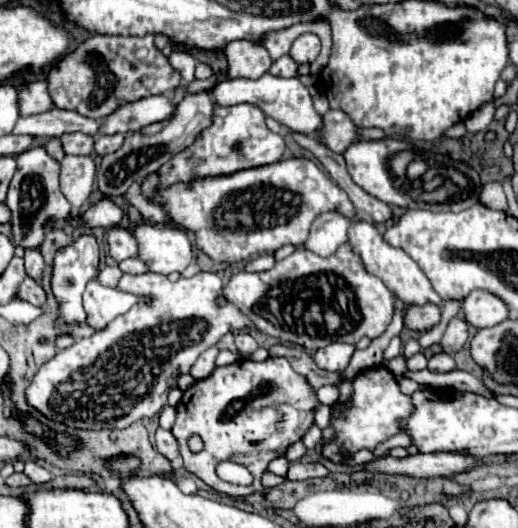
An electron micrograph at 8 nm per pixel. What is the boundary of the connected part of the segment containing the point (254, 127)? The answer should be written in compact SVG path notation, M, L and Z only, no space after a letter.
M236 104L236 106L214 106L214 122L208 126L200 138L188 146L184 152L176 154L170 162L166 162L158 174L162 186L170 186L174 182L192 182L202 176L218 176L232 174L236 170L254 168L278 162L284 152L284 138L272 132L264 122L264 112L254 104Z

